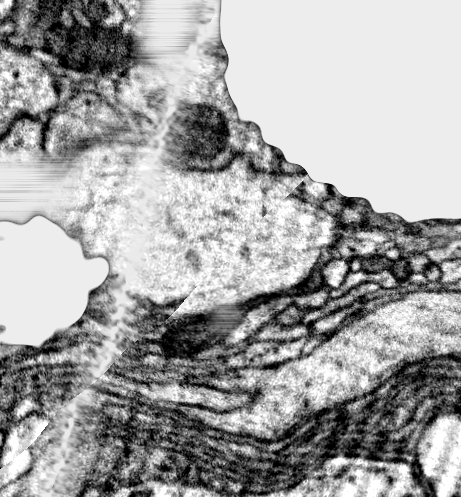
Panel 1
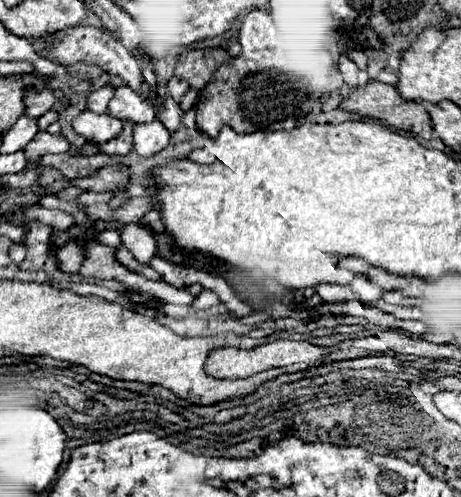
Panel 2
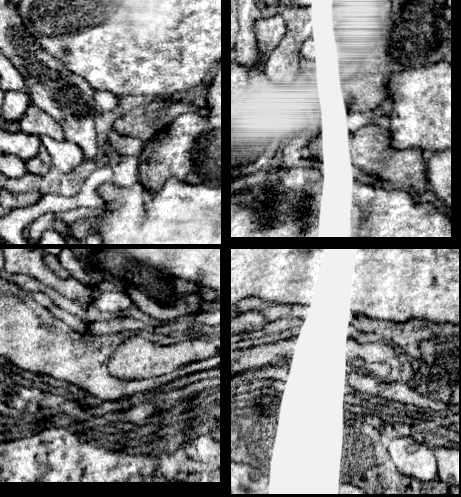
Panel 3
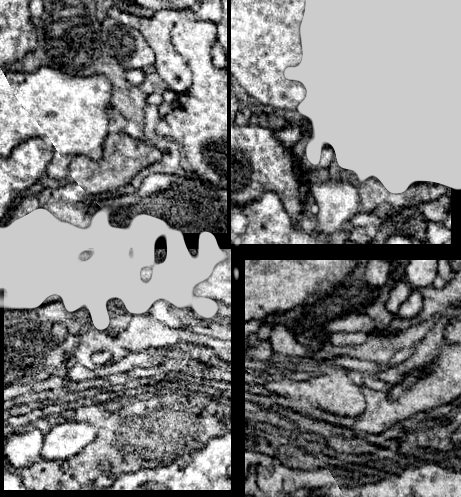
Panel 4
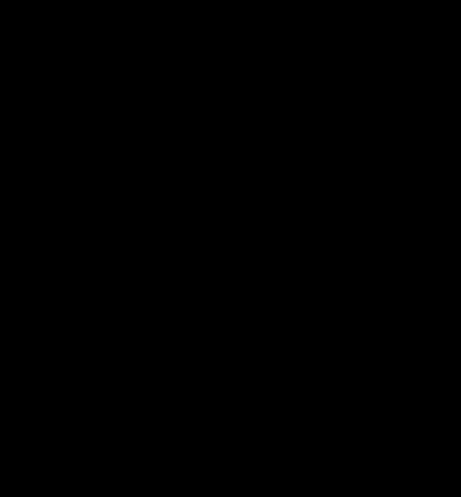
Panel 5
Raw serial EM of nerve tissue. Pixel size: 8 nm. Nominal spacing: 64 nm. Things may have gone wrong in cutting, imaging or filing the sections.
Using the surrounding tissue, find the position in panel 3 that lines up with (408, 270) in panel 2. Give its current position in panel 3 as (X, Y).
(384, 321)

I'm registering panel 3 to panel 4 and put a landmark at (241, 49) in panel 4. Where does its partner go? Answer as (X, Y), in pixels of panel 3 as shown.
(212, 38)

